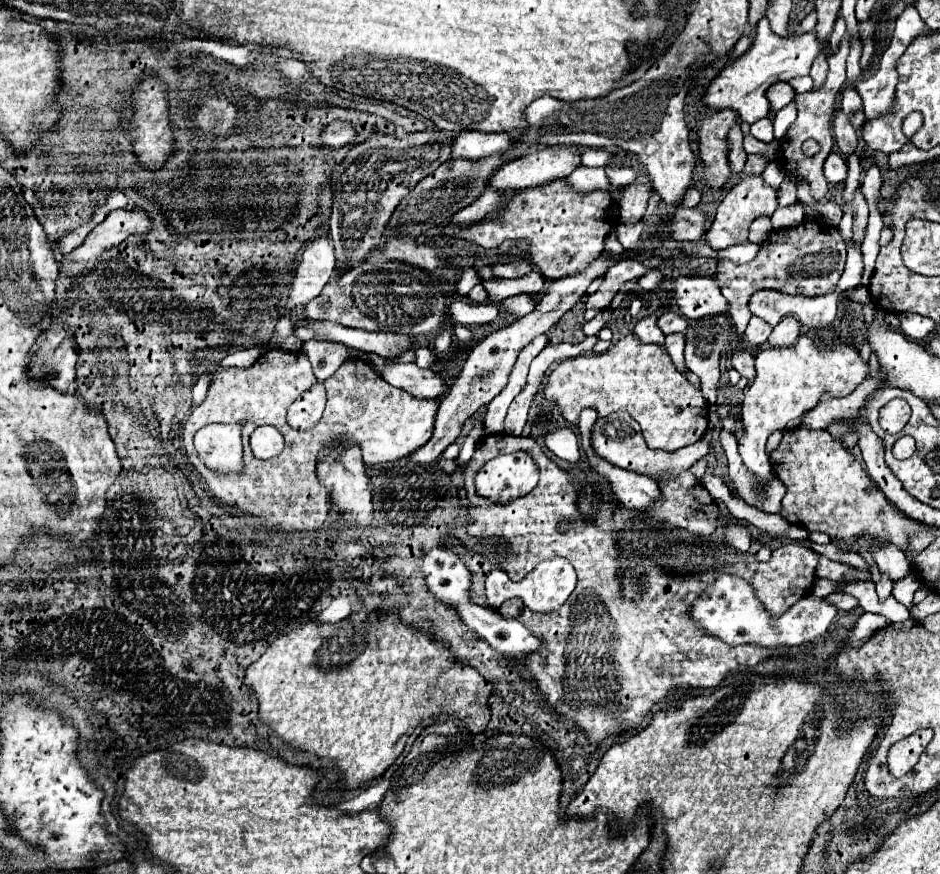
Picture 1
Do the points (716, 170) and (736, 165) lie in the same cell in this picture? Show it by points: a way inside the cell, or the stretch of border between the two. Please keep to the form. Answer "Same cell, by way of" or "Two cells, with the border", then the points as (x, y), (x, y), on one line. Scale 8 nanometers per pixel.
Two cells, with the border (732, 173), (728, 161), (728, 135), (729, 132), (732, 130), (732, 127), (737, 122), (739, 122)

